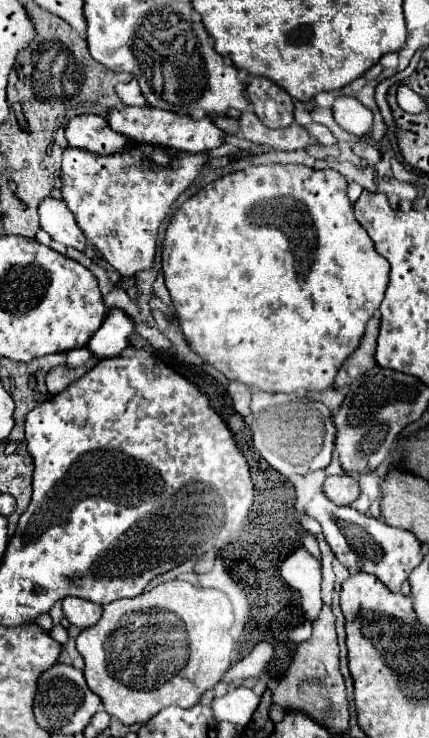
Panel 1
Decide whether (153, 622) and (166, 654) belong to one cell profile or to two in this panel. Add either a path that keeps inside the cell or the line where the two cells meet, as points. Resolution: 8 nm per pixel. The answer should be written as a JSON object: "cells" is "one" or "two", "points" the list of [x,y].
{"cells":"one","points":[[160,623]]}

